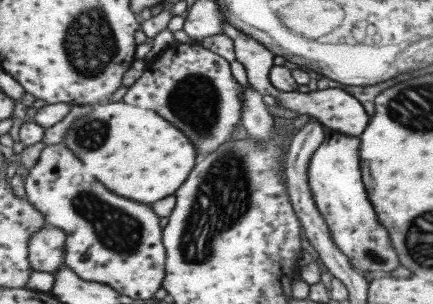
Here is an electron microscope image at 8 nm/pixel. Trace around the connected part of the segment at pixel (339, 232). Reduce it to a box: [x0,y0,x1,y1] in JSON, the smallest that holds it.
[307,128,399,274]

